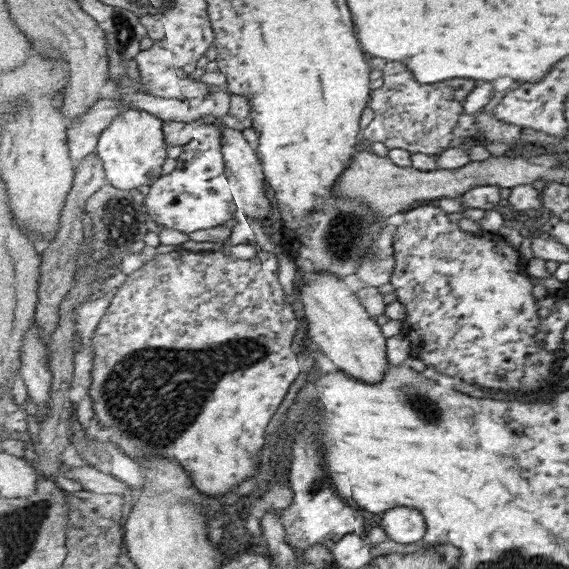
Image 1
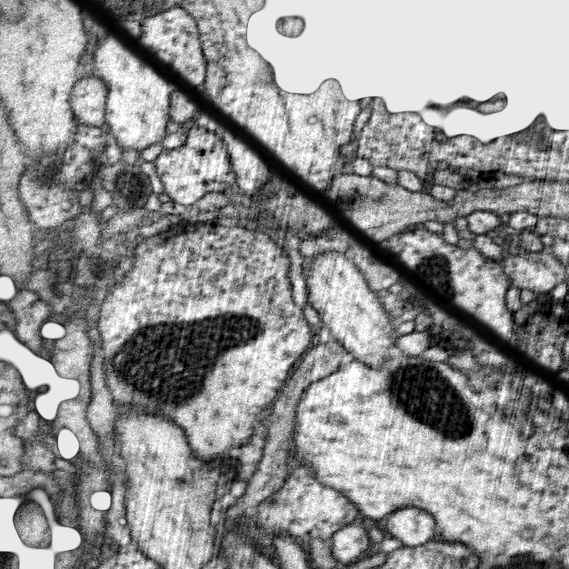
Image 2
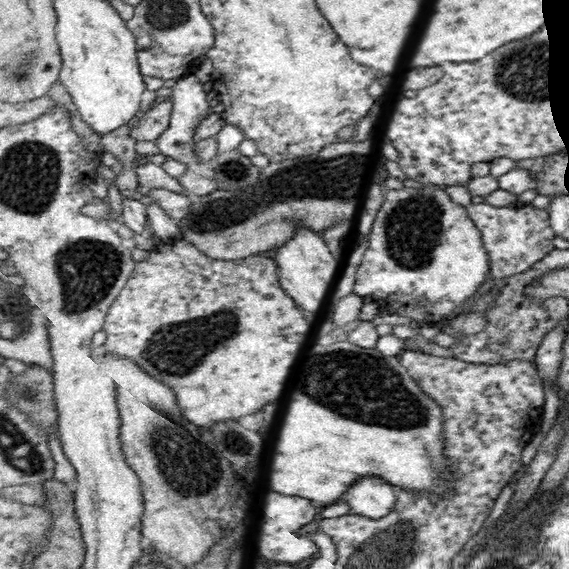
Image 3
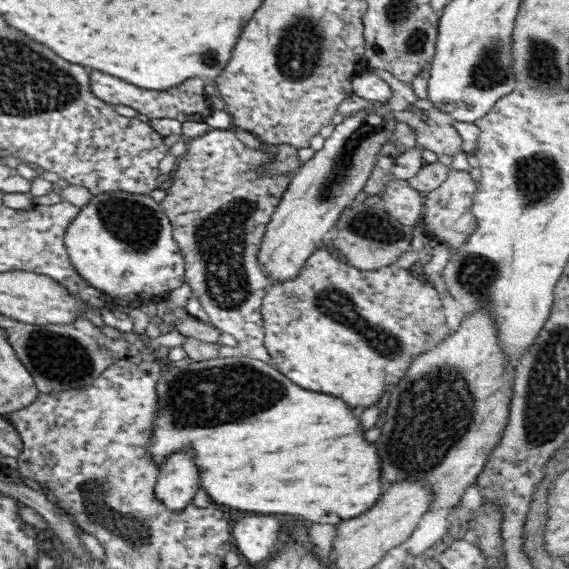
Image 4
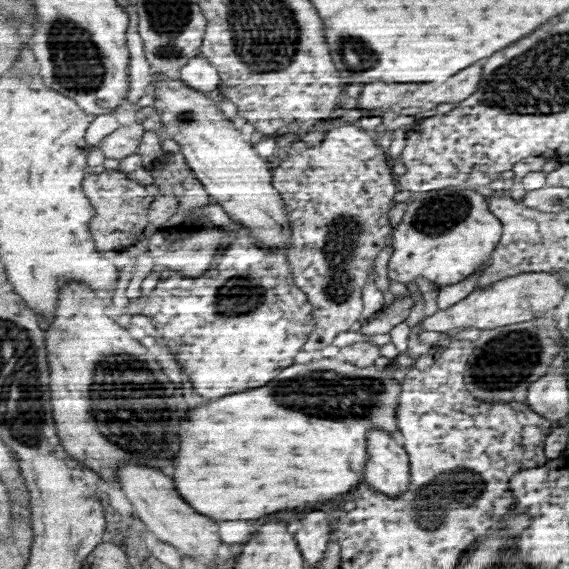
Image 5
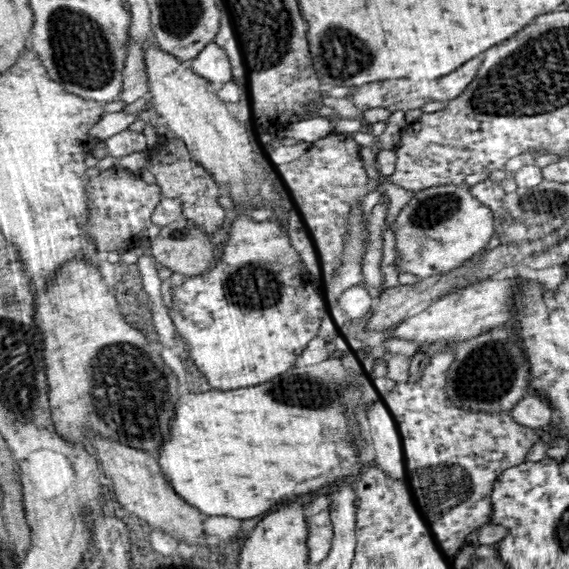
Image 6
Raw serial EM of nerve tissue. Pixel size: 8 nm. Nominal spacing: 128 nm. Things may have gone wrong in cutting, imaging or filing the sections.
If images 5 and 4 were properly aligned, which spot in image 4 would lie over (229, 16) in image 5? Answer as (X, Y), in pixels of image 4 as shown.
(339, 16)

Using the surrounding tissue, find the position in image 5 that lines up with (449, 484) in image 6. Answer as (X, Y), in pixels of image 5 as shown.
(460, 480)

